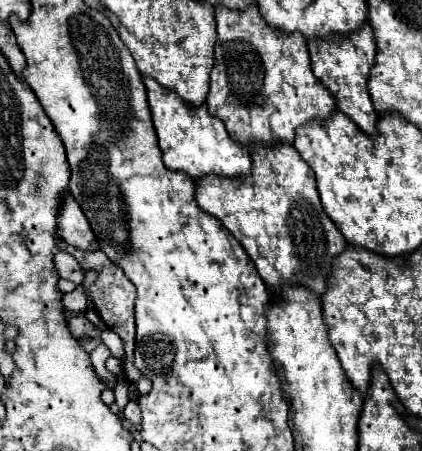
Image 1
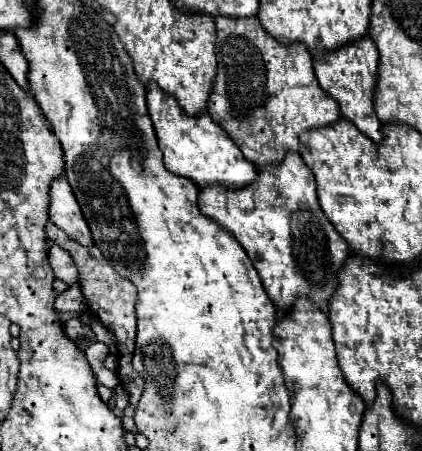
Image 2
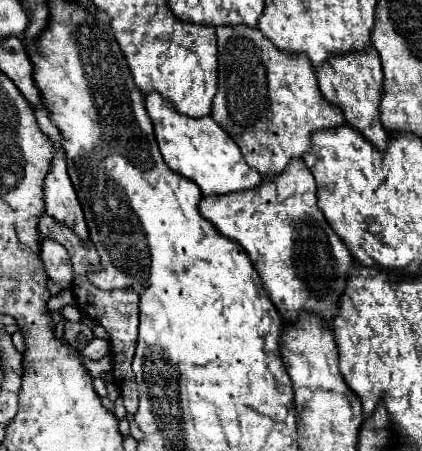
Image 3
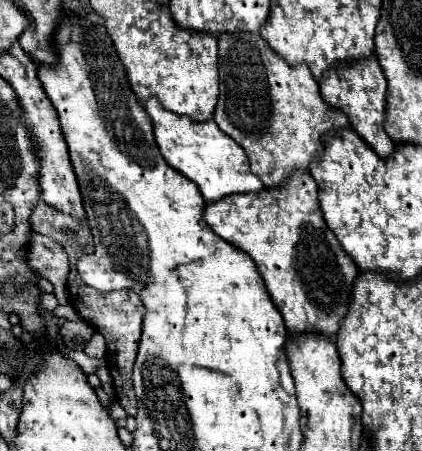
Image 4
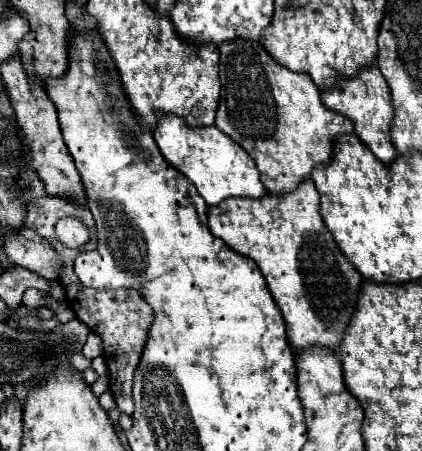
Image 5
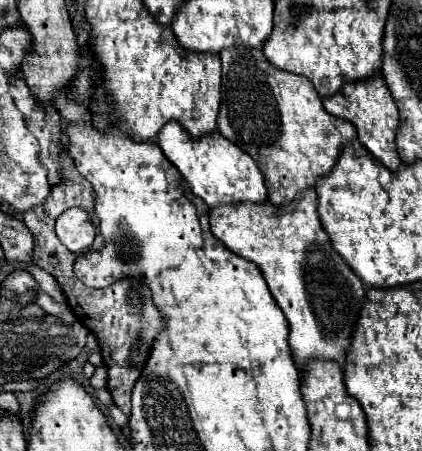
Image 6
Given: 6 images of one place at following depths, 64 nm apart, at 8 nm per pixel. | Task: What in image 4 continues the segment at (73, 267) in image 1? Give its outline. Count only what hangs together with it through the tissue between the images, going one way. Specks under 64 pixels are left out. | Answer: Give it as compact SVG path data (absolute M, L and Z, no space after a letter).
M32 234L28 264L36 274L40 274L48 282L52 282L58 302L66 304L68 302L66 280L68 280L68 272L70 272L70 262L68 262L66 250L48 236Z

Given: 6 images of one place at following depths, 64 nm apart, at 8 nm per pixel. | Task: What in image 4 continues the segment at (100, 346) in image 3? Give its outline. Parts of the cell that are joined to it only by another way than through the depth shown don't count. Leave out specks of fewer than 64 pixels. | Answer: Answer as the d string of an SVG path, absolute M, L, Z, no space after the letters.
M94 332L94 336L90 338L90 342L86 344L84 352L92 358L104 358L106 356L106 340L100 332Z

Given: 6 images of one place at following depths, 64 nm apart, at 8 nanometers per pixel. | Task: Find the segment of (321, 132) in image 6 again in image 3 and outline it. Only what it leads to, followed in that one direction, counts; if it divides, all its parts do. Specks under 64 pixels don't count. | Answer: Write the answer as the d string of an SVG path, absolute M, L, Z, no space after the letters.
M216 26L218 34L218 92L212 100L212 118L224 128L232 140L240 146L248 166L256 168L262 178L272 178L292 158L302 158L310 146L310 134L316 130L342 126L346 120L334 104L330 104L318 90L318 80L312 62L304 54L288 54L276 50L276 46L252 26Z

